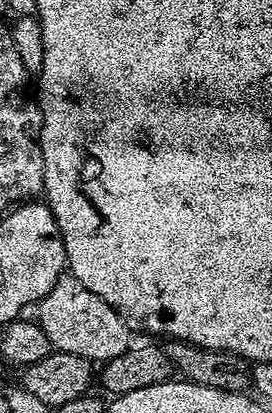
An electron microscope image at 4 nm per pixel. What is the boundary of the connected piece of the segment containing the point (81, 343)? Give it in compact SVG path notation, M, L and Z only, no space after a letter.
M70 273L60 276L48 295L39 300L37 309L39 309L39 316L37 316L39 327L45 329L45 335L49 337L54 350L73 353L77 357L85 357L102 365L113 357L121 357L121 353L125 353L133 346L133 339L131 339L133 331L128 320L119 315L114 307L101 301L101 297L97 297L97 293L89 293L89 289L85 289L85 285L81 285L81 281L77 281Z

